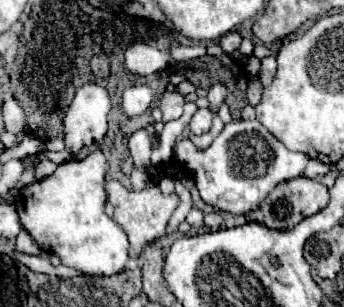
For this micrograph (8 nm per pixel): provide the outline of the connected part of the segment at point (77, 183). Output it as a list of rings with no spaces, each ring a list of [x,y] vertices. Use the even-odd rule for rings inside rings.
[[[96,150],[84,160],[60,164],[52,176],[22,188],[16,198],[20,222],[36,244],[46,252],[54,252],[64,266],[92,276],[120,274],[130,262],[124,230],[104,214],[106,170],[108,162],[104,154]]]

